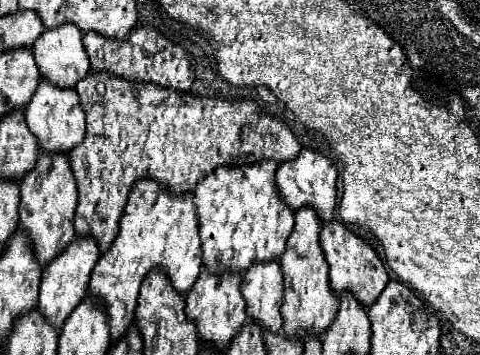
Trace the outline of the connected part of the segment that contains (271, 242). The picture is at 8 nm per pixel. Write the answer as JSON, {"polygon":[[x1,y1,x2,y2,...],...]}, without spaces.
{"polygon":[[265,159,249,165,221,165,203,177,195,187,195,205,203,247,203,265,211,273,225,269,245,271,249,265,279,259,285,241,295,225,295,213,279,195,275,183,277,163]]}

